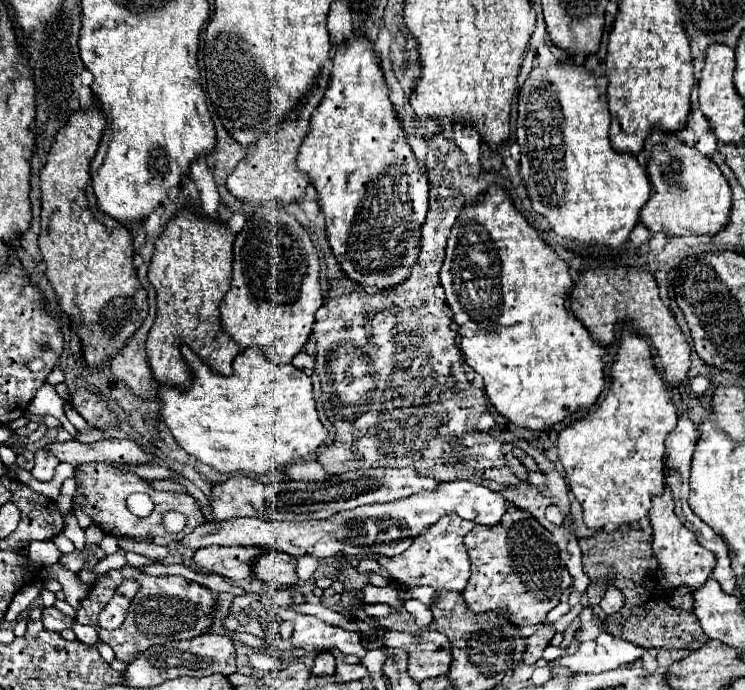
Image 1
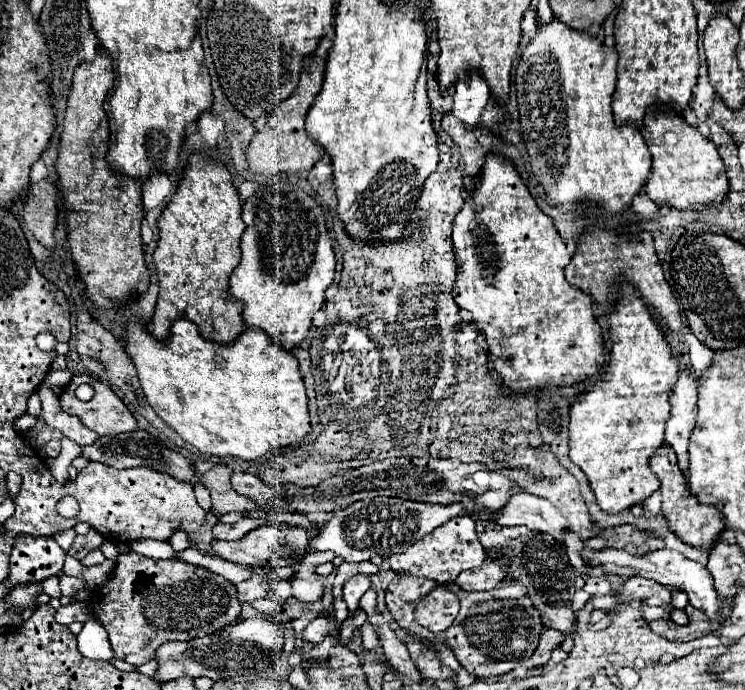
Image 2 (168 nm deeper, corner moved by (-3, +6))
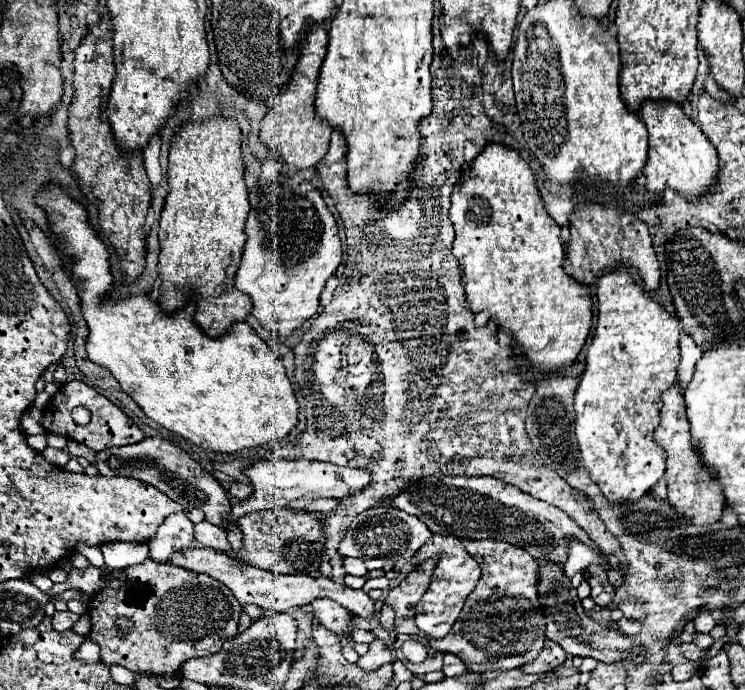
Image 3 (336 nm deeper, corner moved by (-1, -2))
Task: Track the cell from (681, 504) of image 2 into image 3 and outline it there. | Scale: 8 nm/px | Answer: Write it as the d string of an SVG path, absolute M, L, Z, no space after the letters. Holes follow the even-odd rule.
M674 382L664 394L662 394L662 414L660 414L660 426L654 432L654 440L666 450L668 462L666 462L666 480L668 480L668 502L676 508L678 514L688 518L692 524L698 526L710 526L718 522L726 498L722 496L722 486L714 482L714 476L706 472L706 466L702 460L698 460L698 454L694 452L692 440L690 440L690 422L686 416L684 396L678 388L678 382Z

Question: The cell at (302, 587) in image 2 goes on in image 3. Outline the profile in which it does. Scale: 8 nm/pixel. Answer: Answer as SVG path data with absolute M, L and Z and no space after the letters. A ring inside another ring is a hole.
M314 600L312 602L314 614L320 620L320 624L348 640L352 640L352 622L354 622L354 614L346 608L342 608L338 602L334 600Z

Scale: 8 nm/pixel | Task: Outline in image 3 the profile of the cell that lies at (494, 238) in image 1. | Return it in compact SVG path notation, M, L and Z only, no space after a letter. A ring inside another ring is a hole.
M486 144L486 148L472 160L472 164L468 166L468 176L464 176L452 192L452 208L450 208L450 220L454 224L456 230L456 240L454 240L454 248L452 254L456 256L456 260L462 264L462 282L466 288L466 304L472 312L482 312L488 310L492 314L492 320L500 326L512 332L512 338L518 342L518 346L522 348L522 352L526 354L526 358L532 362L534 368L538 370L560 370L570 366L576 356L580 354L582 346L586 344L586 338L590 334L592 328L592 298L588 294L588 288L584 284L578 284L574 278L570 278L564 272L564 246L560 240L560 226L556 224L554 218L550 218L550 214L544 208L544 202L540 198L538 186L536 186L536 174L532 172L530 164L510 146L500 146L500 144Z

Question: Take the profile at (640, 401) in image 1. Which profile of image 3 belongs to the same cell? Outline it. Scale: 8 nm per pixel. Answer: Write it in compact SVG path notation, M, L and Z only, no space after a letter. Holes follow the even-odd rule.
M628 268L604 274L596 284L598 324L588 348L586 370L574 396L576 436L584 466L608 502L638 500L666 470L666 450L654 442L662 392L676 380L680 320L648 296Z

